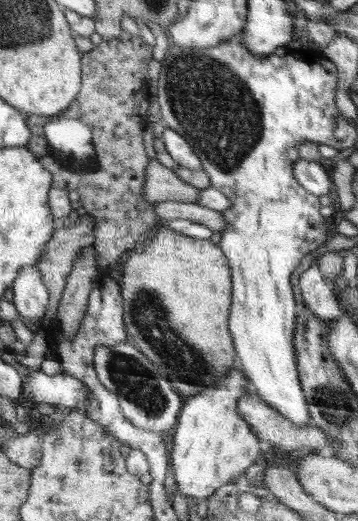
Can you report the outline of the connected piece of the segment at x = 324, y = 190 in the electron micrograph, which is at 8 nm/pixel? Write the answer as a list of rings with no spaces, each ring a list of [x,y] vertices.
[[[299,158],[295,160],[294,174],[298,183],[315,196],[334,194],[335,187],[328,163],[318,163]]]

